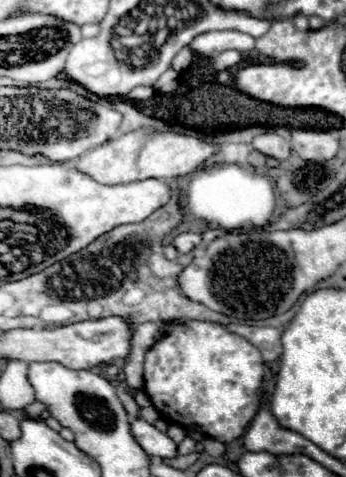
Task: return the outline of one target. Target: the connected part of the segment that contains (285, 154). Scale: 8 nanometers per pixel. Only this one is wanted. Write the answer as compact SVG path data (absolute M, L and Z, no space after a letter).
M259 134L253 138L251 146L267 156L273 156L277 160L287 160L289 158L289 152L291 152L291 144L279 136L279 134Z

